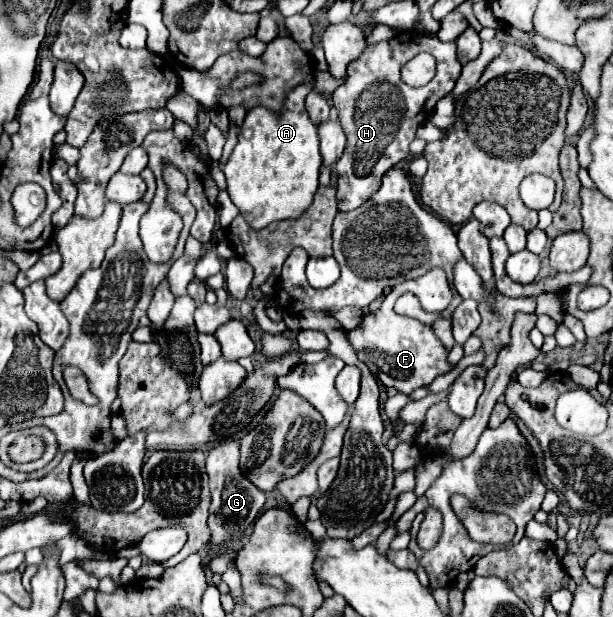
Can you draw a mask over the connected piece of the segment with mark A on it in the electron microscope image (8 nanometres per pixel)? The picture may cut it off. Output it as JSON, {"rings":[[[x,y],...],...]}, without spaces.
{"rings":[[[312,82],[294,88],[282,112],[268,112],[264,106],[248,110],[240,127],[238,143],[224,166],[224,174],[232,202],[252,228],[264,228],[276,220],[298,218],[308,210],[308,204],[312,204],[322,156],[318,150],[316,126],[304,108],[304,98],[310,90]]]}

